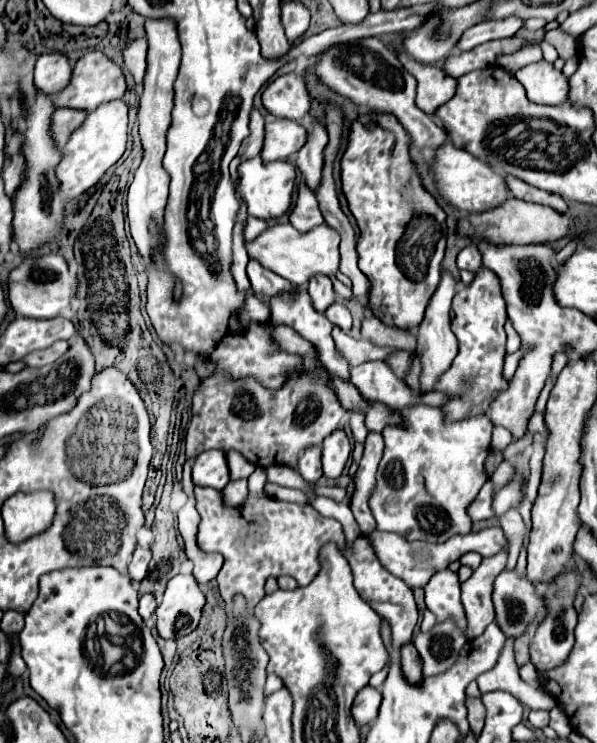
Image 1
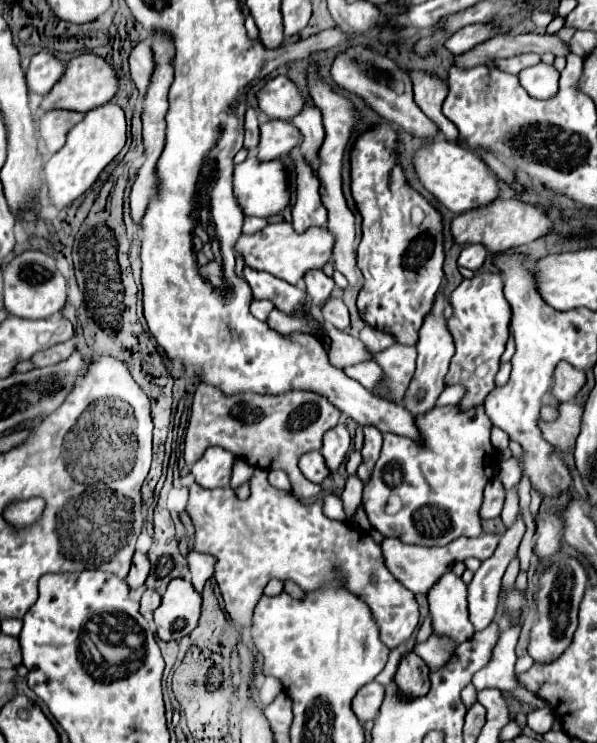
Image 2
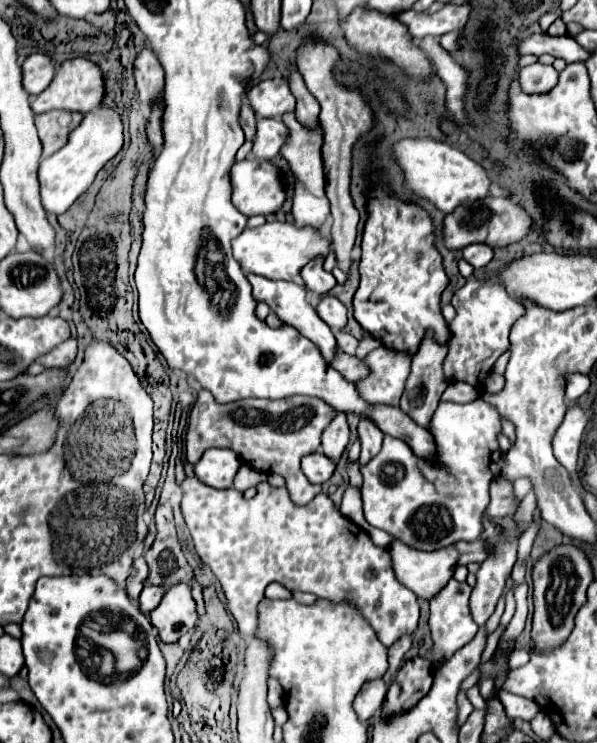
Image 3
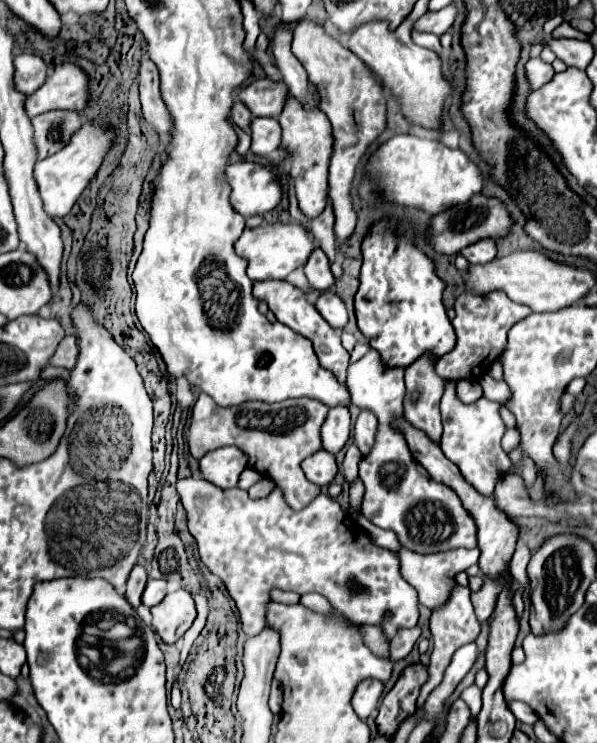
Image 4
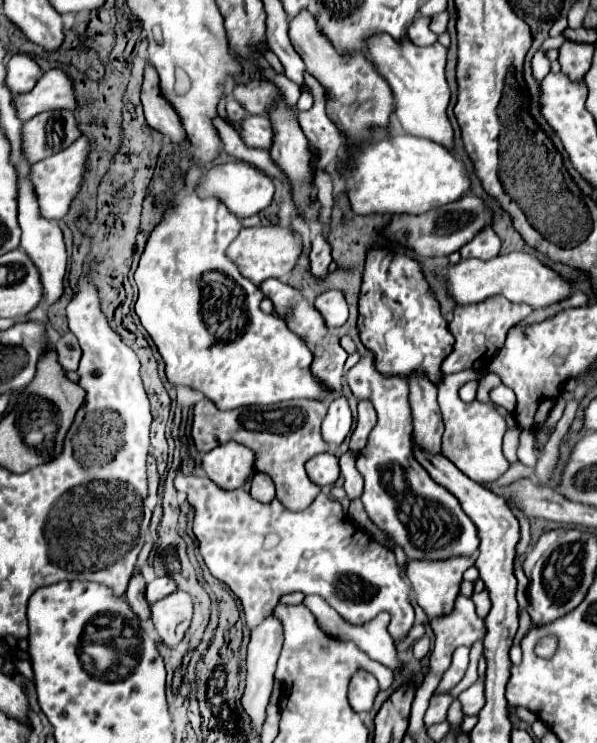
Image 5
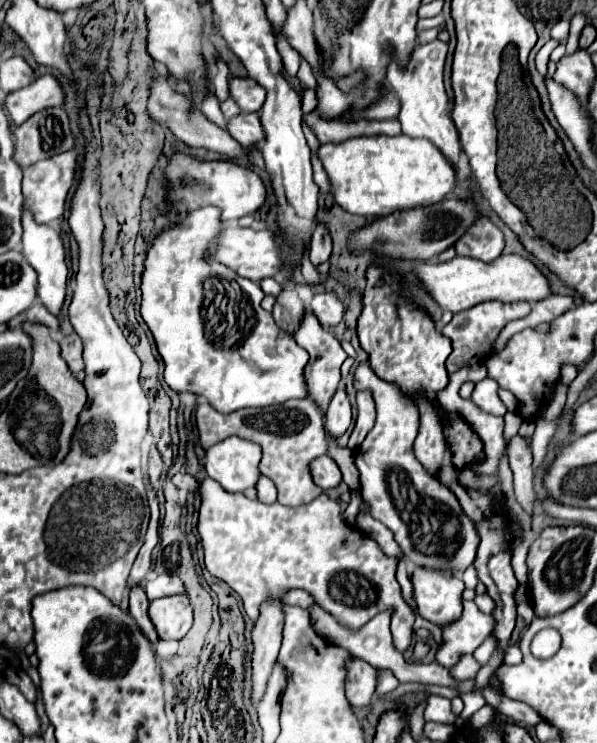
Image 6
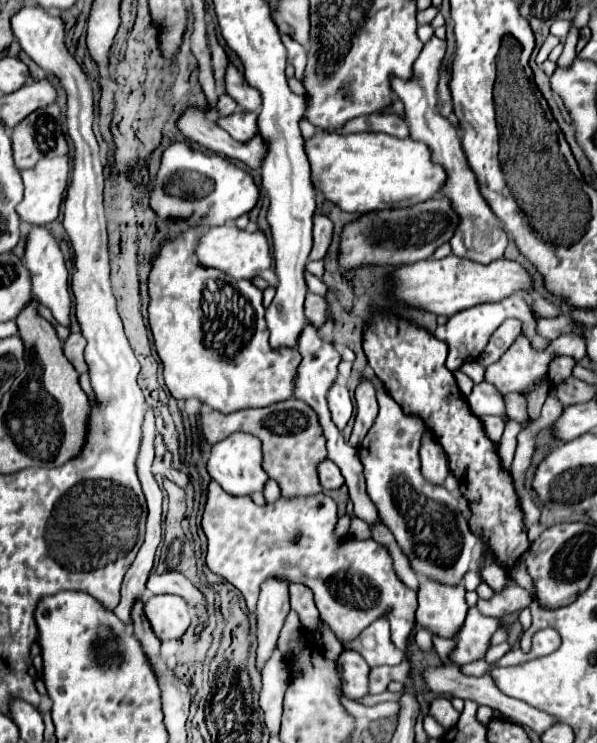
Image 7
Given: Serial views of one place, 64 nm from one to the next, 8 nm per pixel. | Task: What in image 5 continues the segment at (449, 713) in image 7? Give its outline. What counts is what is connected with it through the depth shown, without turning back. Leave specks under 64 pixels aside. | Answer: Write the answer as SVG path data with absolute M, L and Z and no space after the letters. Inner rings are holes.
M434 694L434 696L430 698L430 706L428 706L428 710L426 710L424 724L430 726L430 724L434 724L434 722L446 720L446 712L448 712L452 700L454 700L454 698L450 698L450 696L446 696L446 694Z

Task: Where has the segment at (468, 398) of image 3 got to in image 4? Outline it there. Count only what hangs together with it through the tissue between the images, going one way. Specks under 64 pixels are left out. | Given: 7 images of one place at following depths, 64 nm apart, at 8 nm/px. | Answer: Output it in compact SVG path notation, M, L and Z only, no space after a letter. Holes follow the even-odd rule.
M460 380L456 392L462 402L476 402L478 398L482 398L482 386L476 380Z

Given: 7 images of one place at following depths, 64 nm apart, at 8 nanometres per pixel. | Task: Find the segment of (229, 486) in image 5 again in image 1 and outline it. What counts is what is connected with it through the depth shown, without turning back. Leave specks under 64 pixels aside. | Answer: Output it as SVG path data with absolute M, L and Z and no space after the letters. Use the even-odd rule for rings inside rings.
M222 450L202 452L192 466L192 480L196 486L208 486L222 490L230 482L226 454Z

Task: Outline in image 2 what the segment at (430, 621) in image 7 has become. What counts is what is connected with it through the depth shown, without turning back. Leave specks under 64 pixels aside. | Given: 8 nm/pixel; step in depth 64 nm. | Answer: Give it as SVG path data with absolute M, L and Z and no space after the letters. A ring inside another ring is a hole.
M482 534L476 538L460 538L460 540L452 540L452 544L448 546L440 546L440 548L420 548L420 546L412 546L412 544L402 544L398 538L384 538L382 542L382 552L384 552L384 560L388 570L392 572L392 576L402 582L410 592L414 594L428 594L430 588L446 574L452 570L452 566L460 560L464 562L466 558L478 558L478 560L486 560L492 556L492 552L496 550L496 540L500 536L498 534Z

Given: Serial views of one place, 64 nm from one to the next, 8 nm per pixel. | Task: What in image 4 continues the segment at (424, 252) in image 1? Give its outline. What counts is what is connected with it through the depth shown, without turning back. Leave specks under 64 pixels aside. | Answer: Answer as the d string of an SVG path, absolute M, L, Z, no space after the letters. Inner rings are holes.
M378 222L372 226L370 234L362 244L362 272L360 272L360 288L354 300L358 328L366 336L368 344L378 350L386 368L408 368L416 358L424 354L432 354L434 358L442 358L446 352L454 348L456 336L454 328L446 316L446 308L442 304L444 282L436 276L432 260L414 246L412 230L404 232L400 238L394 234L394 222Z

